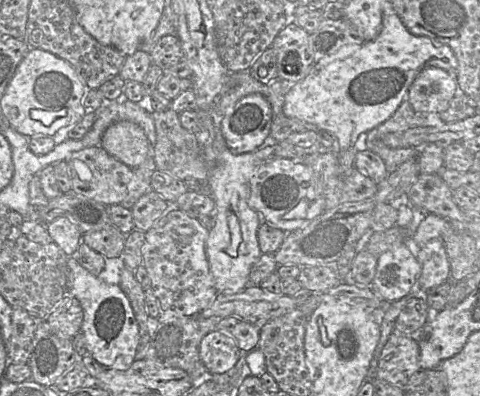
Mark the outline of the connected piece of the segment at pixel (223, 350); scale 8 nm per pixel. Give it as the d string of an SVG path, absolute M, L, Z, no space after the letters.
M212 331L203 337L199 357L210 374L223 374L235 368L240 349L232 337Z

